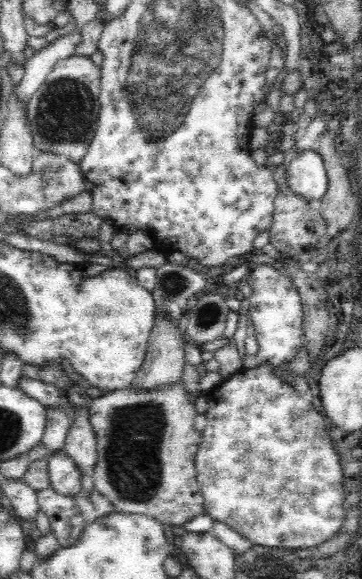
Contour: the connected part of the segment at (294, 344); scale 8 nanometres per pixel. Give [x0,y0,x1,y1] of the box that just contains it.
[242,258,304,367]

